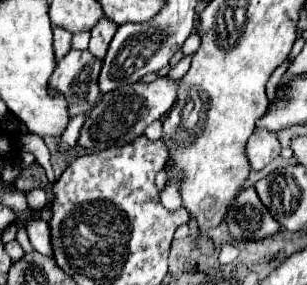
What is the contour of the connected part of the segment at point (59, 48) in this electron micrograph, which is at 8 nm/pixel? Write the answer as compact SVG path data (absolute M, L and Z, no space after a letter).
M52 25L52 31L54 31L54 53L56 53L56 59L62 59L64 53L70 51L70 33L66 29L56 27L56 25Z

